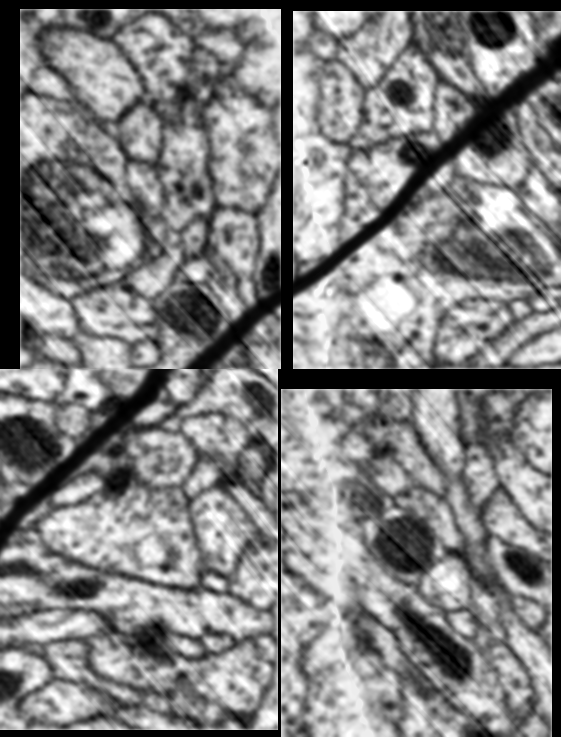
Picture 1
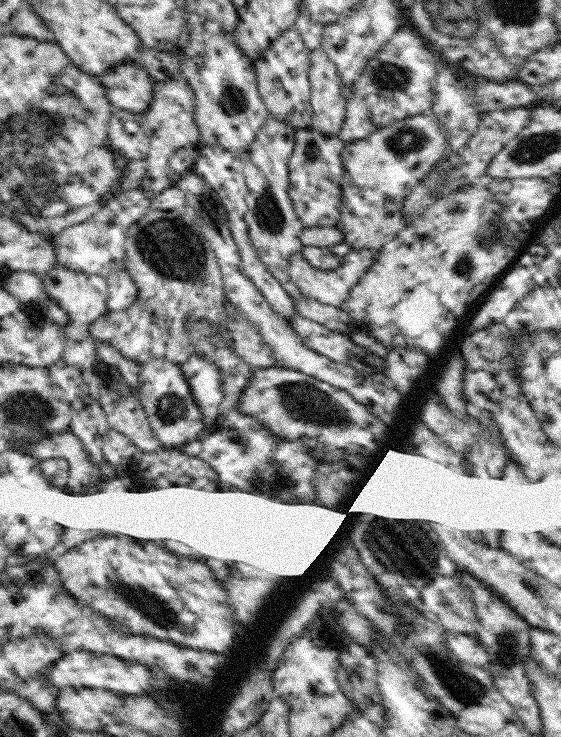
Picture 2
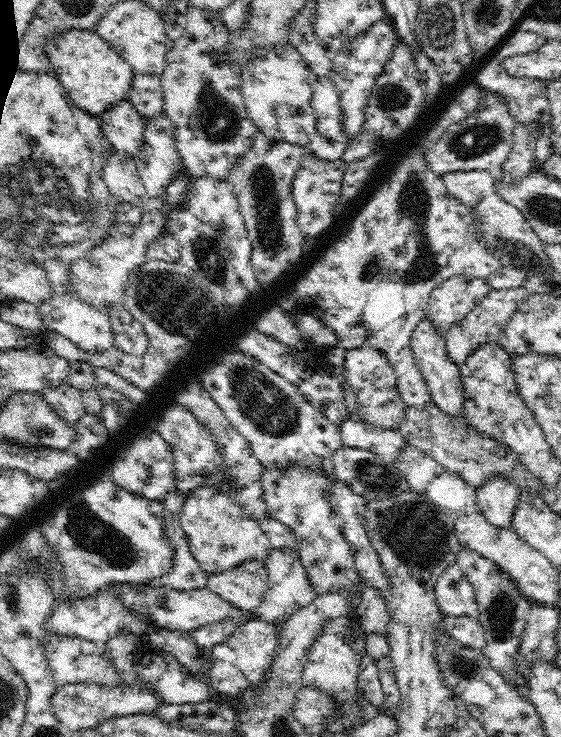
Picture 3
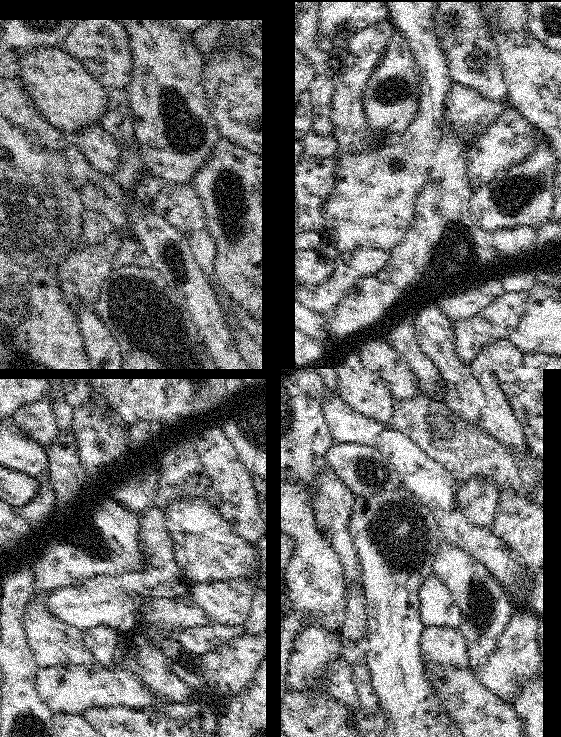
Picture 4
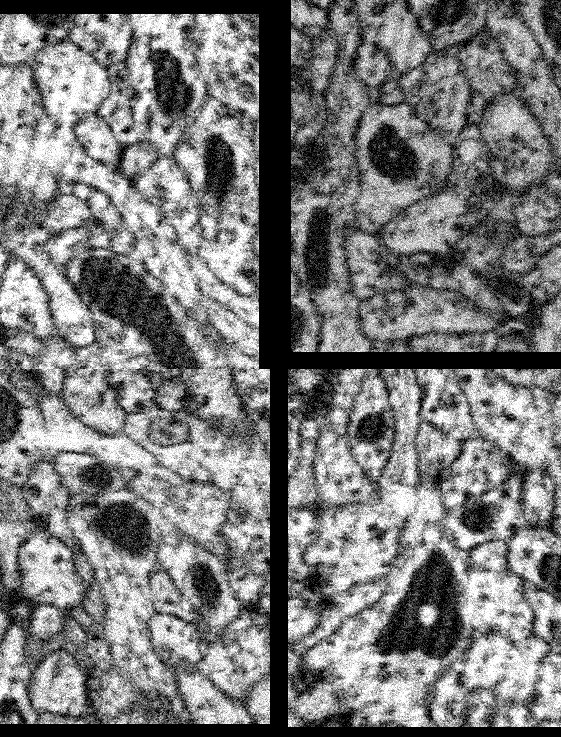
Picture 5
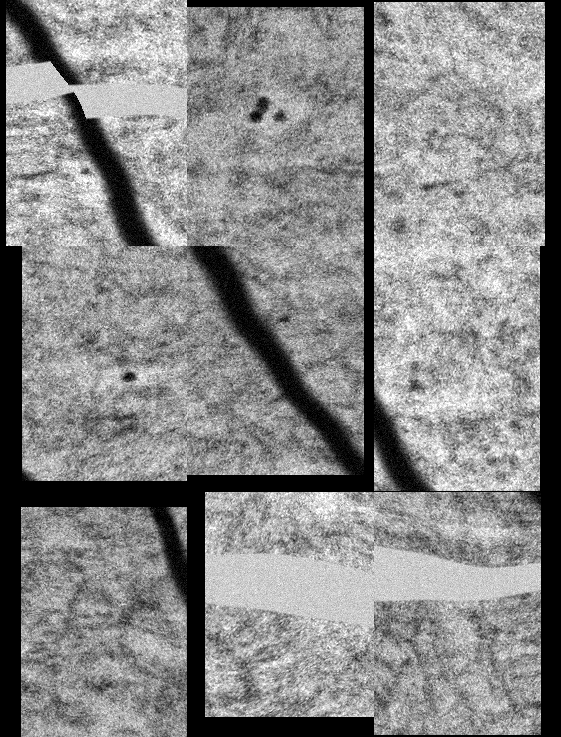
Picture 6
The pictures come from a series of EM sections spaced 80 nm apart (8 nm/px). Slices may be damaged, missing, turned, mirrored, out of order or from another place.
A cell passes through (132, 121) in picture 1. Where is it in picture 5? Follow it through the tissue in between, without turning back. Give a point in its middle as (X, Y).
(94, 134)

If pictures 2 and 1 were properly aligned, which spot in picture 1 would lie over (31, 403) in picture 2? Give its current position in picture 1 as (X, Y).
(31, 433)

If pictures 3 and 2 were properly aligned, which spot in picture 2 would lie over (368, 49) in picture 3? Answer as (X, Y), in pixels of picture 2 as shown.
(361, 23)

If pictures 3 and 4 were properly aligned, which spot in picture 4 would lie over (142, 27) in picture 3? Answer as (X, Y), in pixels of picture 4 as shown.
(109, 44)

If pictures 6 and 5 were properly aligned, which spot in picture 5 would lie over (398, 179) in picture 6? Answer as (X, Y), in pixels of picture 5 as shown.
(439, 545)

